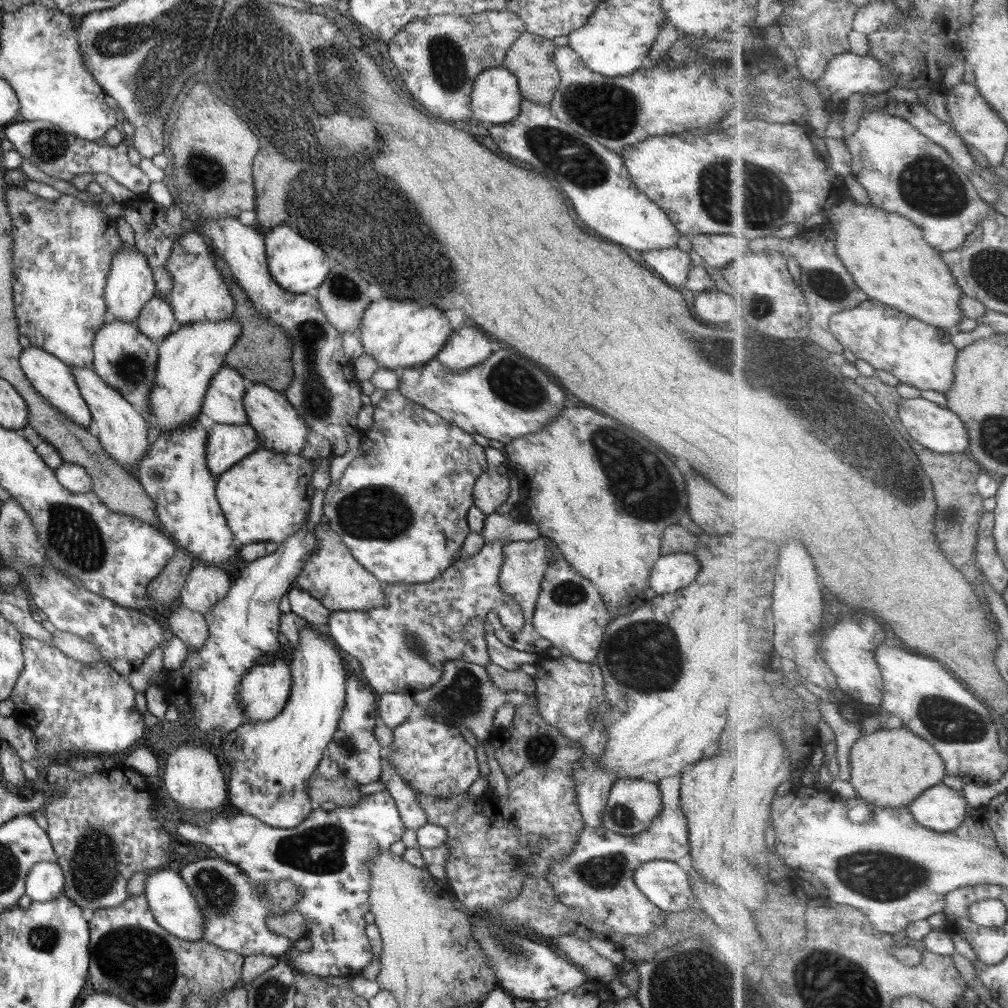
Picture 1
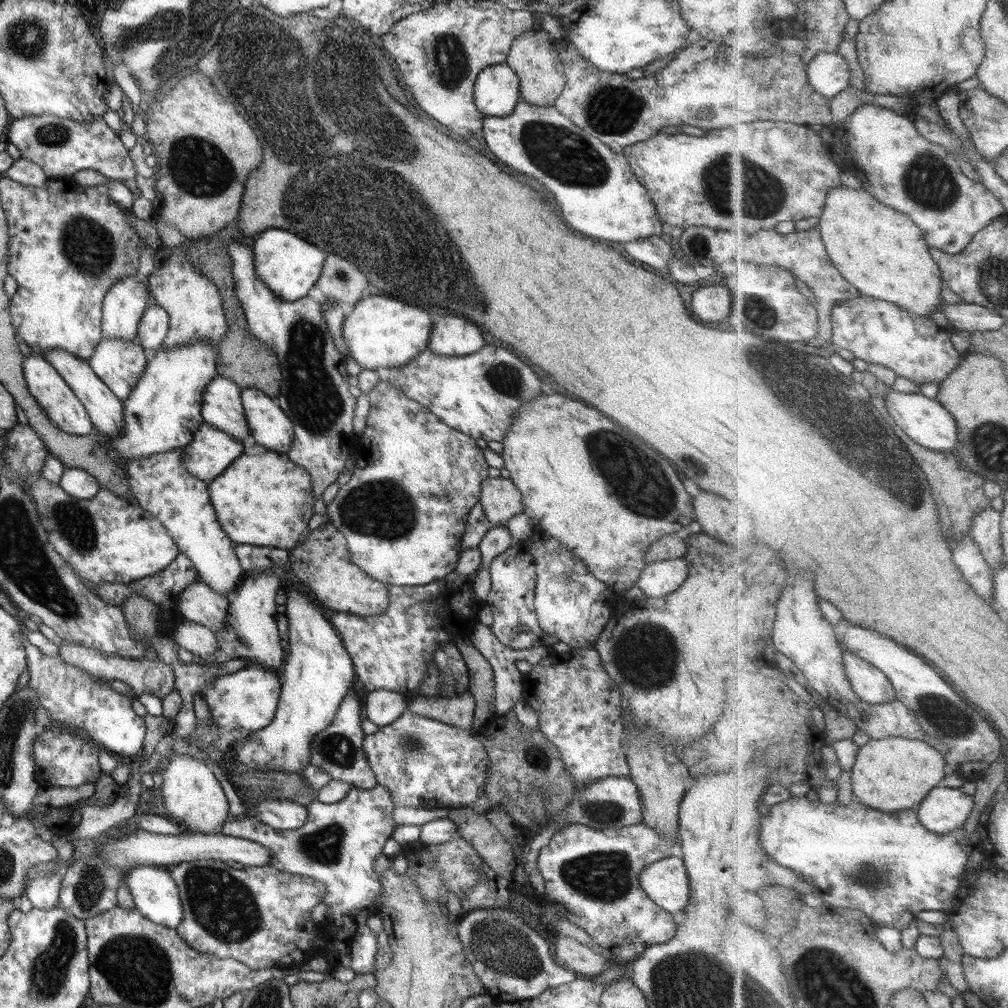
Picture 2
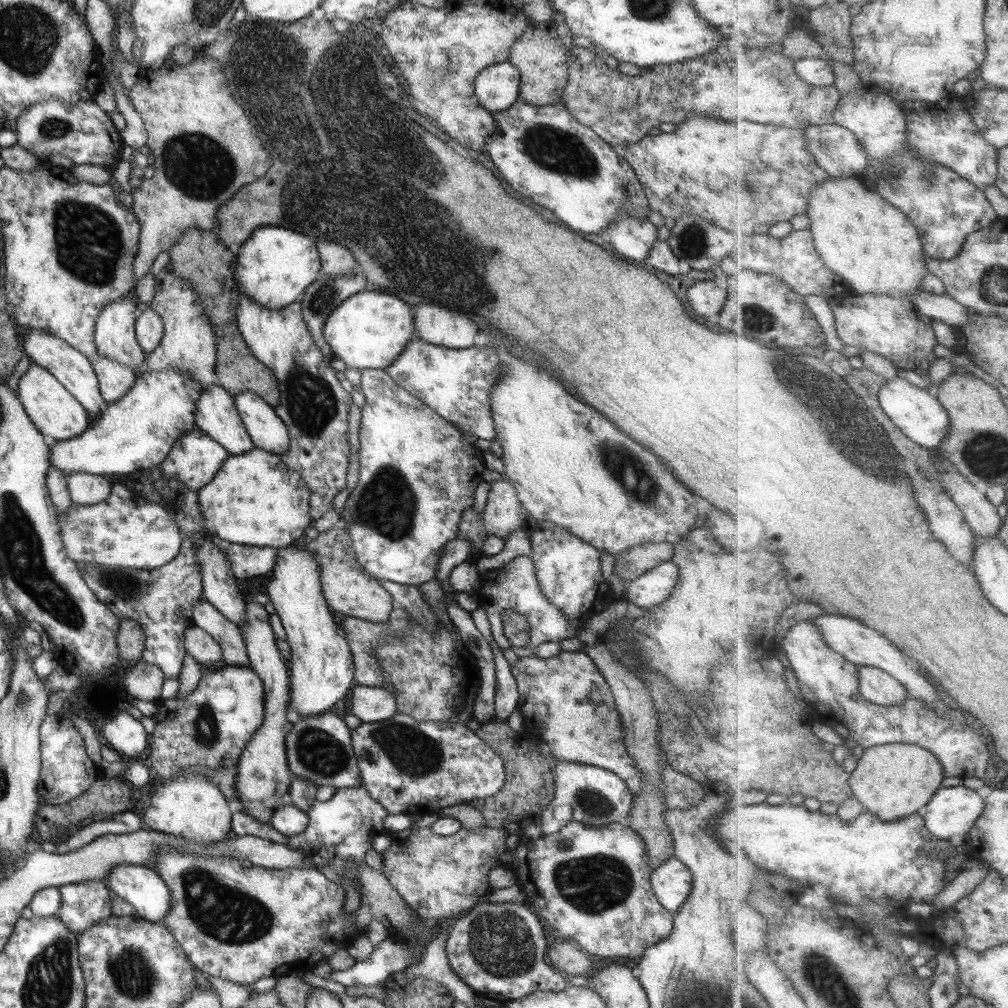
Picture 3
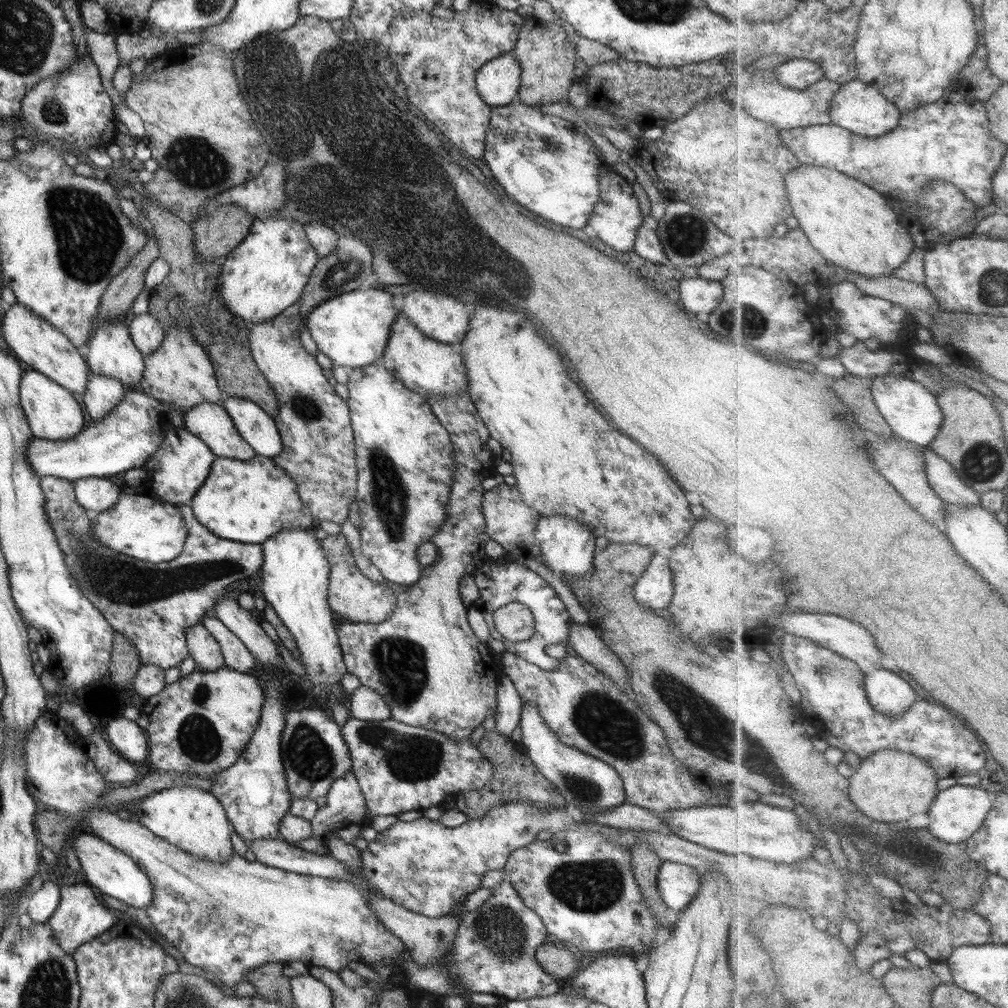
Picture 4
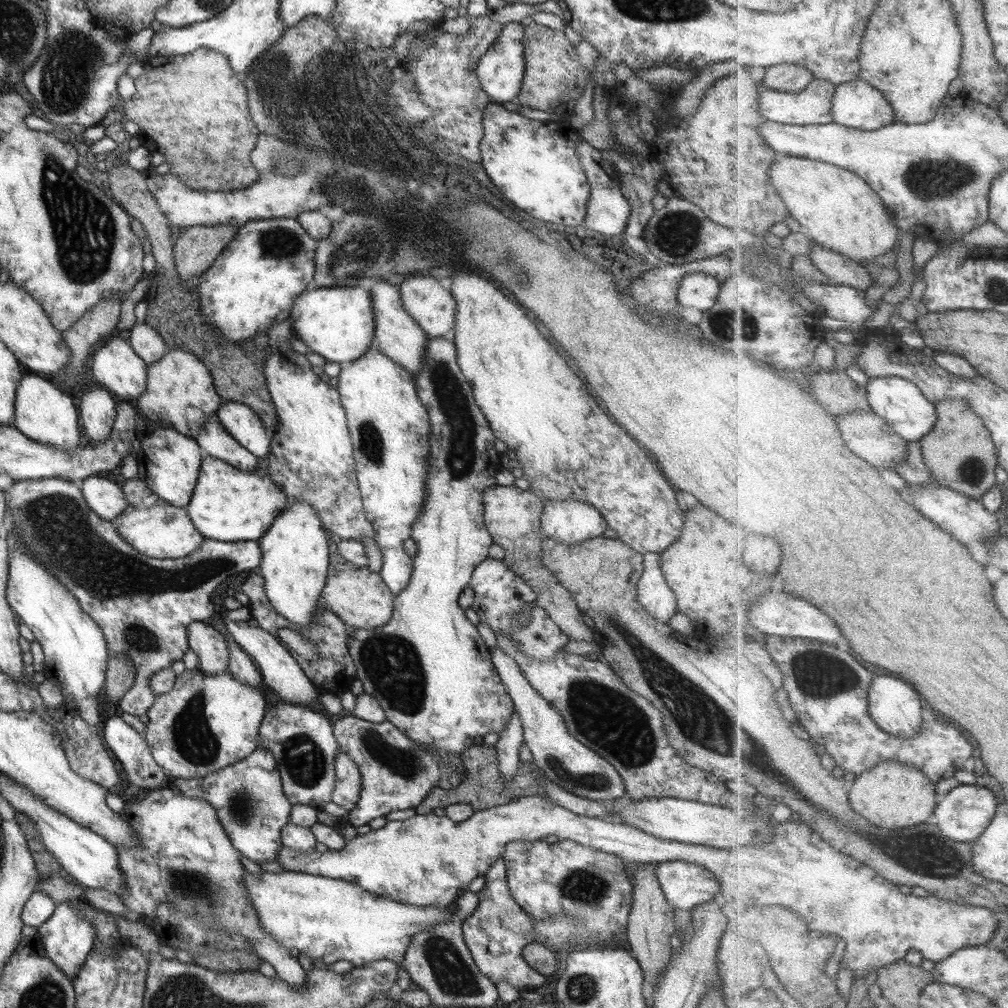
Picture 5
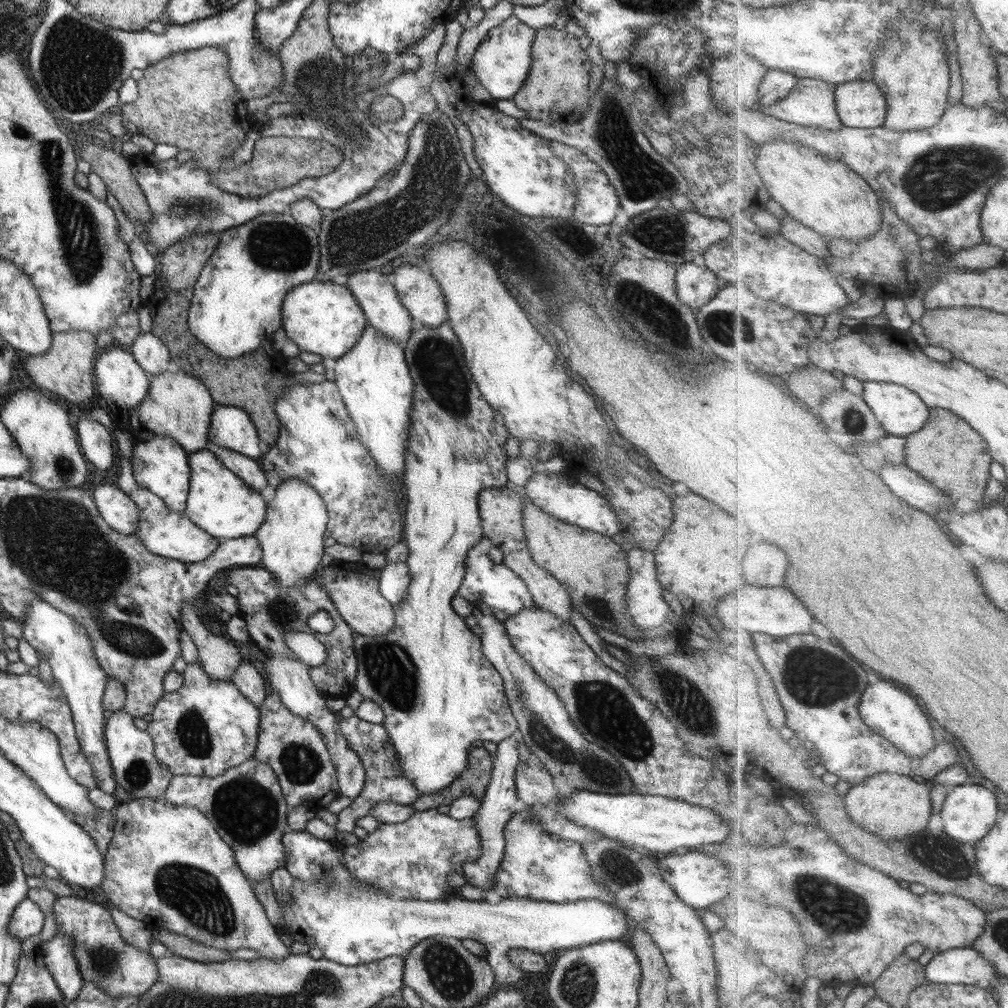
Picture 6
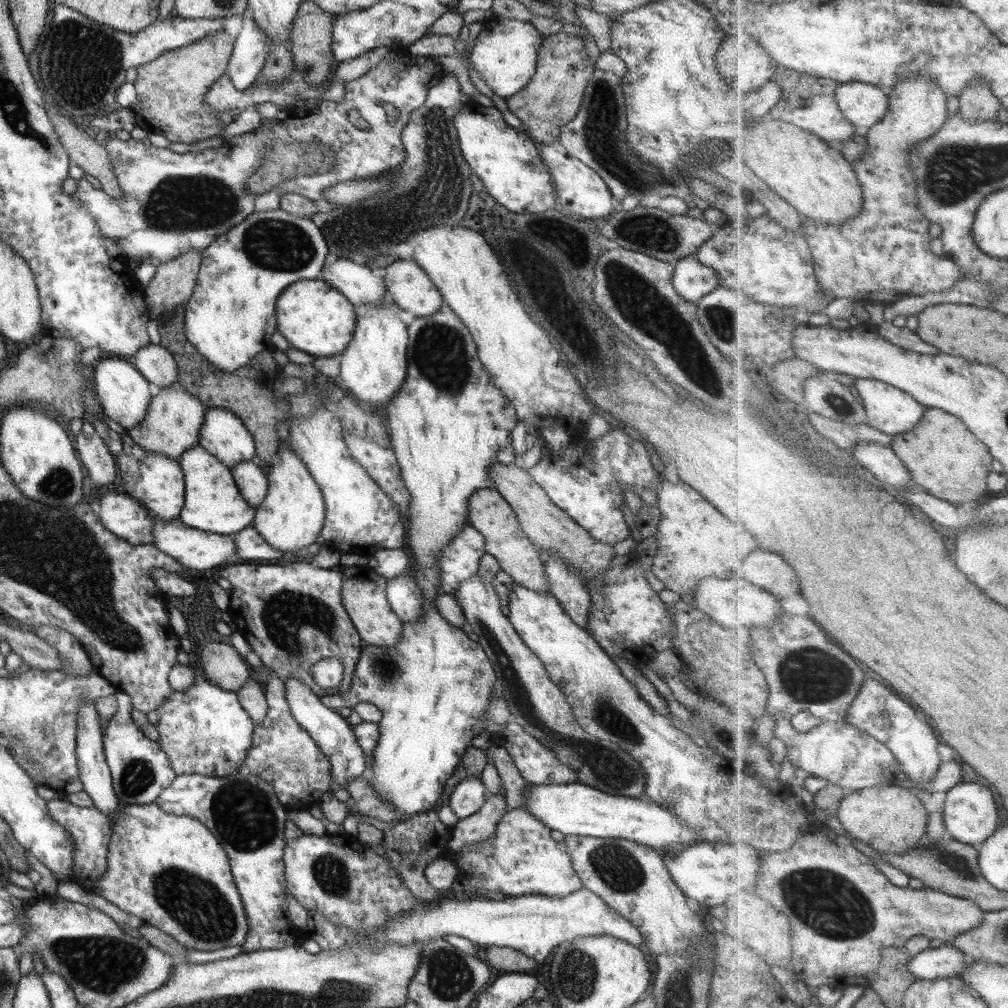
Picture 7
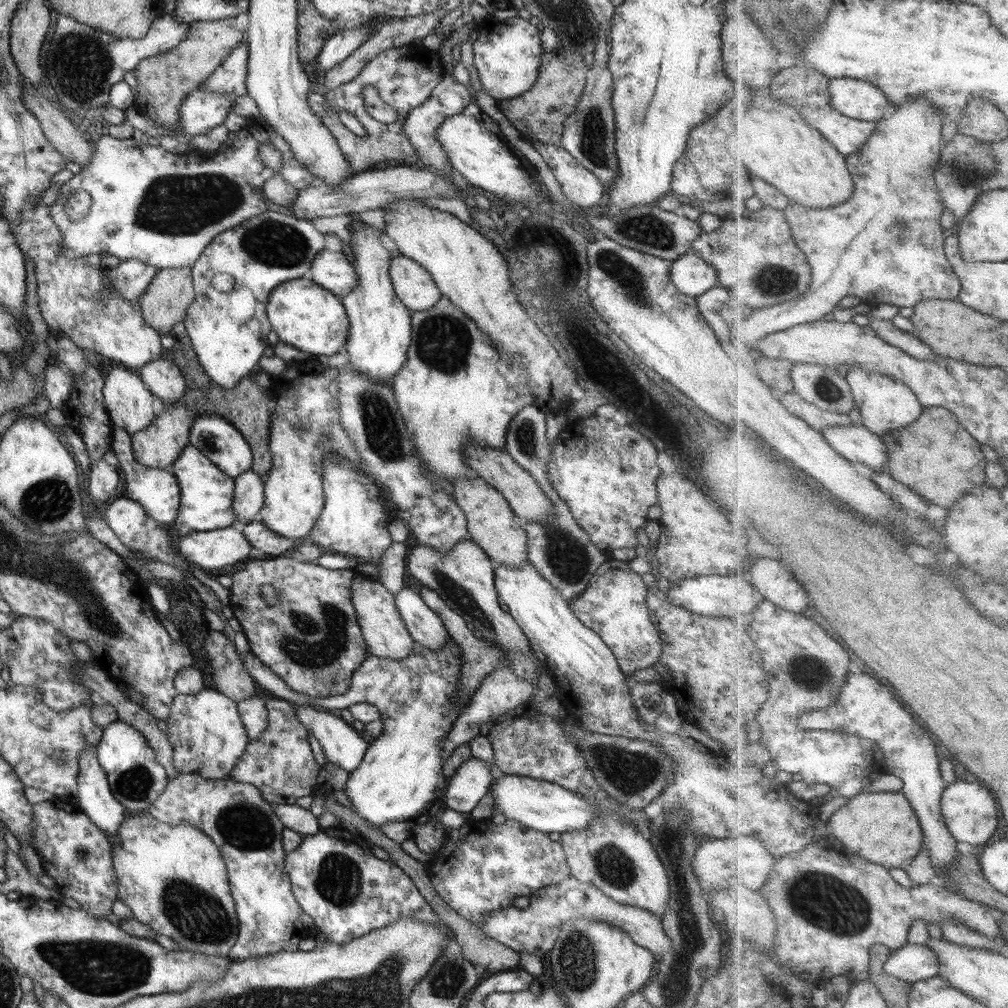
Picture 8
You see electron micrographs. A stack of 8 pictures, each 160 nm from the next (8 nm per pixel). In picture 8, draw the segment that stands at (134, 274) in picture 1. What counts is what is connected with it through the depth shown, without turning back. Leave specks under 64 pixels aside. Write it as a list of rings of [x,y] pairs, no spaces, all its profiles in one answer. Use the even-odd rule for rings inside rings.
[[[114,365],[106,370],[105,385],[103,386],[104,410],[108,414],[113,427],[126,430],[131,436],[142,430],[148,429],[154,421],[154,395],[150,393],[138,371]]]

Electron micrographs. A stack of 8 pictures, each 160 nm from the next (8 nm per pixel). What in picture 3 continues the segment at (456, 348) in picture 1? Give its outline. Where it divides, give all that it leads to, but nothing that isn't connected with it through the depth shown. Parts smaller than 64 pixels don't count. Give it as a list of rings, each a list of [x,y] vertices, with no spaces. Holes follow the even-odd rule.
[[[413,306],[415,334],[430,344],[446,348],[465,349],[472,347],[478,325],[466,314],[434,306]]]

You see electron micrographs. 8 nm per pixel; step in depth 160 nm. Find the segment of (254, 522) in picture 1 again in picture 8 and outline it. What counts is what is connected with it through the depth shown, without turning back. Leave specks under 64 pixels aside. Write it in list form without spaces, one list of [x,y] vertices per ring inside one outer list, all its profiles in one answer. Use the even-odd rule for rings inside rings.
[[[188,445],[170,467],[180,489],[180,506],[176,520],[167,526],[174,536],[182,537],[189,533],[209,532],[234,525],[235,514],[232,510],[234,478],[222,473],[202,453],[199,448]]]

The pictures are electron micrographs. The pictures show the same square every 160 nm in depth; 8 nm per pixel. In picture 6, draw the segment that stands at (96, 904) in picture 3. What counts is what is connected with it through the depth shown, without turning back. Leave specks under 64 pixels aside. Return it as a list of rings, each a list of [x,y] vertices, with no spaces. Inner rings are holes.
[[[61,930],[49,942],[40,942],[43,961],[56,981],[56,986],[62,991],[65,1000],[74,1000],[83,987],[82,975],[72,951],[74,939]]]

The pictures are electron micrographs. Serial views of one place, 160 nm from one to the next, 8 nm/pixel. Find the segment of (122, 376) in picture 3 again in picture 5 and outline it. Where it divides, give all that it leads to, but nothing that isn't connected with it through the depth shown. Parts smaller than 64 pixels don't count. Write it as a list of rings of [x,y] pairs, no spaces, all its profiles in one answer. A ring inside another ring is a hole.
[[[98,386],[82,388],[78,394],[78,414],[84,436],[90,438],[90,443],[104,443],[112,433],[118,400],[109,390]]]

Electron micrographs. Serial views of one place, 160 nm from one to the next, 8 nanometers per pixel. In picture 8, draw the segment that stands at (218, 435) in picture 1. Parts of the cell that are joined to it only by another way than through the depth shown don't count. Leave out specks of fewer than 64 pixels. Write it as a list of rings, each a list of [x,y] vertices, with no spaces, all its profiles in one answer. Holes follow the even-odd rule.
[[[118,427],[112,428],[111,449],[116,454],[119,466],[118,470],[124,474],[126,496],[142,506],[150,518],[157,520],[163,526],[168,526],[176,520],[180,506],[180,489],[177,478],[174,477],[170,468],[154,469],[144,467],[144,465],[138,463],[131,451],[131,443],[131,435],[126,430]]]

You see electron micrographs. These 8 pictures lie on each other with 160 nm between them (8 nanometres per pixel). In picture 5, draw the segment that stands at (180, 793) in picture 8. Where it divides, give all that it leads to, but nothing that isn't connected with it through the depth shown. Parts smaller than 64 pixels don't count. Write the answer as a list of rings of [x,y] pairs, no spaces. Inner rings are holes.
[[[258,746],[241,761],[215,770],[204,778],[173,778],[171,788],[188,798],[199,798],[211,804],[218,822],[240,854],[256,863],[278,860],[283,849],[281,828],[289,823],[293,804],[284,794],[277,762],[269,750]]]

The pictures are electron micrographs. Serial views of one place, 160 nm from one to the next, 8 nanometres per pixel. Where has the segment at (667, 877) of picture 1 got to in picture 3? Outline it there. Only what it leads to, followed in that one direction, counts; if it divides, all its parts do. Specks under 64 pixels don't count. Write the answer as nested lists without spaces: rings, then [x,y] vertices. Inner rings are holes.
[[[676,856],[652,869],[649,880],[660,905],[672,914],[680,910],[692,891],[692,874]]]

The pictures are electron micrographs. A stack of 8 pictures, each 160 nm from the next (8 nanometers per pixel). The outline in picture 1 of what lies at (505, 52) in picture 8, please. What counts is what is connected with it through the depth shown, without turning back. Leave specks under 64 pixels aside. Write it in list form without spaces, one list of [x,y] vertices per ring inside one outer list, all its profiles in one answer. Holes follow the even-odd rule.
[[[506,67],[483,70],[475,78],[470,96],[474,120],[484,124],[514,120],[524,100],[518,79]]]

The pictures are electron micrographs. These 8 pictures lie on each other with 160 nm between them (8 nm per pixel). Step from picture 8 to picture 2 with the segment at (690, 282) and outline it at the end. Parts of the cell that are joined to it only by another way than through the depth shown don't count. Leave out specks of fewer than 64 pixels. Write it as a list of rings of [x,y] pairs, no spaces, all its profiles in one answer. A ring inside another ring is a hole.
[[[708,277],[694,294],[692,310],[696,318],[708,322],[724,322],[734,306],[733,295],[717,277]]]

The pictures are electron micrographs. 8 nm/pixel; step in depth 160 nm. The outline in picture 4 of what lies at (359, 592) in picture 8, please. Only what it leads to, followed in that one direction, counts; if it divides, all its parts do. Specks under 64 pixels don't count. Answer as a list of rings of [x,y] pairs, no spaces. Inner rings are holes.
[[[341,533],[320,540],[326,558],[330,563],[327,601],[330,608],[342,618],[353,623],[378,624],[384,622],[394,612],[397,605],[397,592],[394,588],[368,578],[357,566],[346,541]]]

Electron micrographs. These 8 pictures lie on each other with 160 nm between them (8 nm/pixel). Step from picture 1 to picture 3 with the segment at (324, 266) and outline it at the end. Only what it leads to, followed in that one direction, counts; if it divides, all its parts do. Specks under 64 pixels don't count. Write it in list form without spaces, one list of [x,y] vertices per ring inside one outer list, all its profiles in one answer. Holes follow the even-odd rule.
[[[279,226],[256,228],[241,244],[235,258],[234,280],[239,294],[247,294],[256,304],[276,310],[300,300],[311,282],[320,278],[321,260],[316,240]]]

